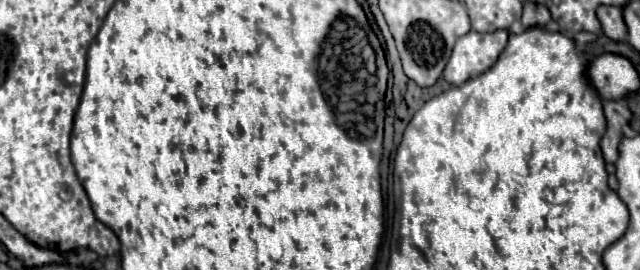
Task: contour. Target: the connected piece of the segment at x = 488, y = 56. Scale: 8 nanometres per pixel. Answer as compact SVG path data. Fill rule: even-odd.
M470 31L460 37L454 45L452 57L442 73L442 77L450 85L462 85L470 77L476 77L490 69L508 41L508 31L494 31L494 33L478 33Z

